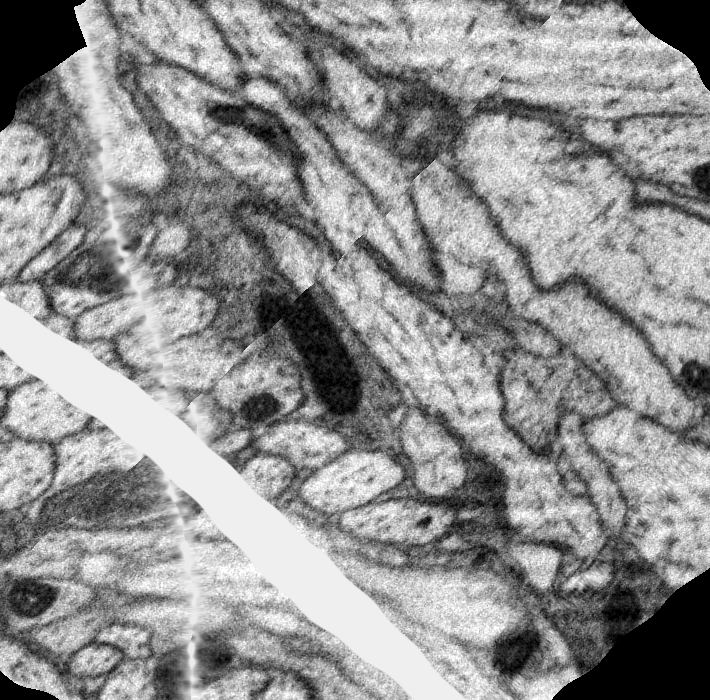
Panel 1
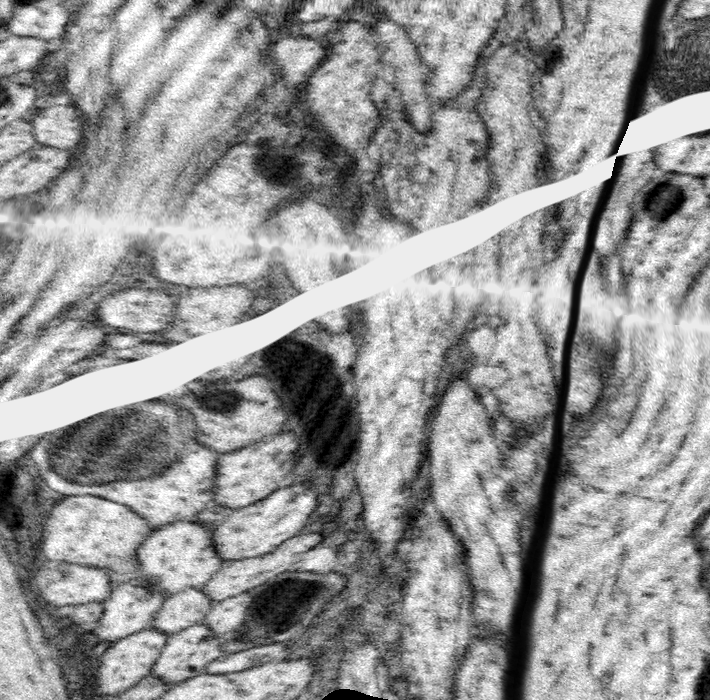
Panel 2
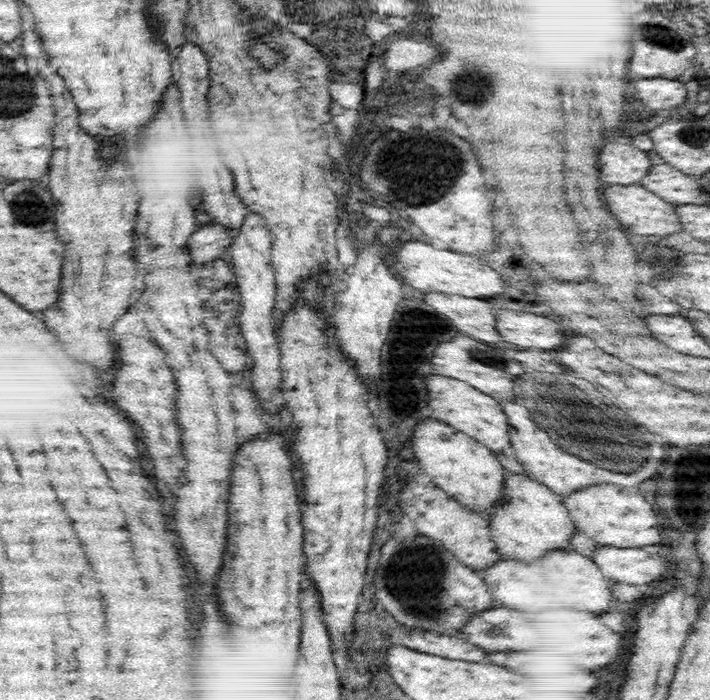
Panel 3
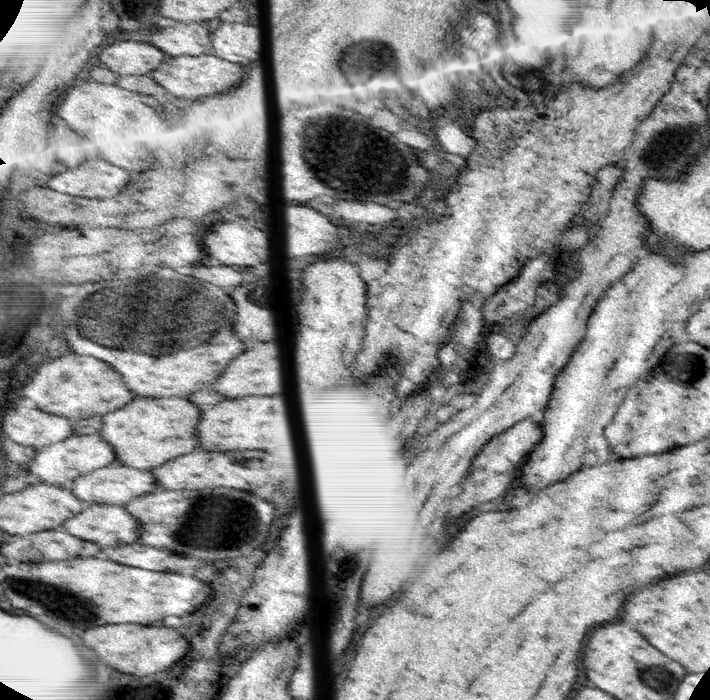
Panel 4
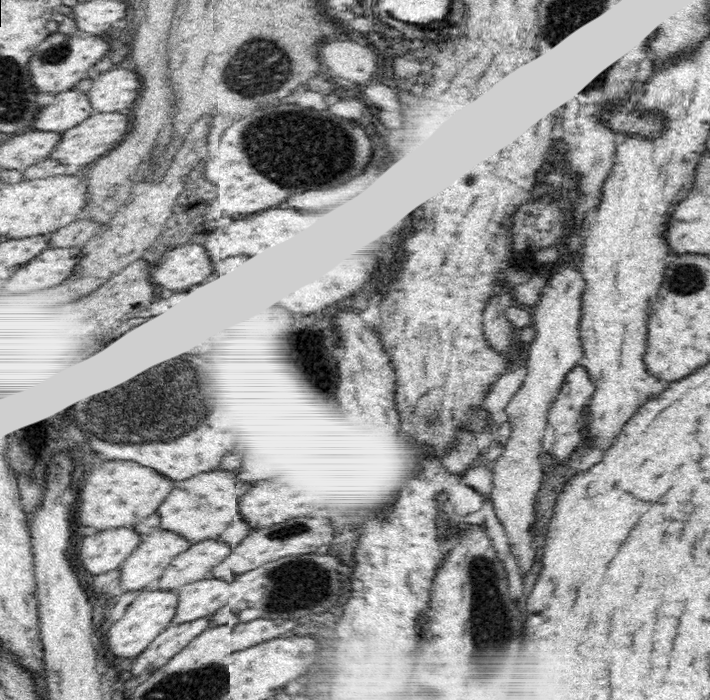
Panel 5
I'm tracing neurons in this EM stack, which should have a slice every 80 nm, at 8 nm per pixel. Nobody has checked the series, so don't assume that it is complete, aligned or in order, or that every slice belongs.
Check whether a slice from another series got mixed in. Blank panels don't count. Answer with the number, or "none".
none

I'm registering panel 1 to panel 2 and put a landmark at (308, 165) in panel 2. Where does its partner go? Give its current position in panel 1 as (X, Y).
(479, 497)

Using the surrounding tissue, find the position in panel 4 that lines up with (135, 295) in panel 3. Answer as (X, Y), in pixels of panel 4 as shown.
(546, 398)

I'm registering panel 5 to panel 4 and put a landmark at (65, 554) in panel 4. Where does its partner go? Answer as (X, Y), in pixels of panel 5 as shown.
(174, 649)

